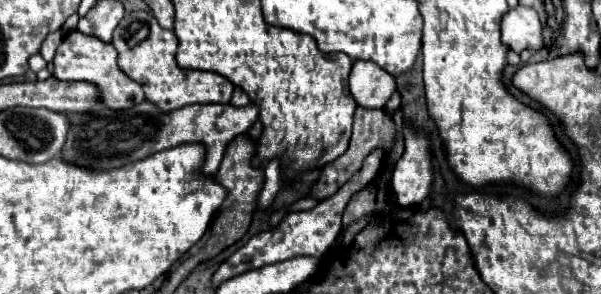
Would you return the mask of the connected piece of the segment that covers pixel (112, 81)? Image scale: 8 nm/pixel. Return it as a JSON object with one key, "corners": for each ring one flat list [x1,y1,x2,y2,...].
{"corners":[[72,30,64,36,62,44,56,50,54,56,54,76,58,80,84,80,84,82,92,82,98,86,102,102,108,108,114,110,124,110,124,108,132,108,132,104,138,104,140,100,144,100,144,90,140,88,140,84,132,82,118,66,118,56,116,56,116,48,110,42,102,42,96,36,88,36,82,34,78,30]]}

